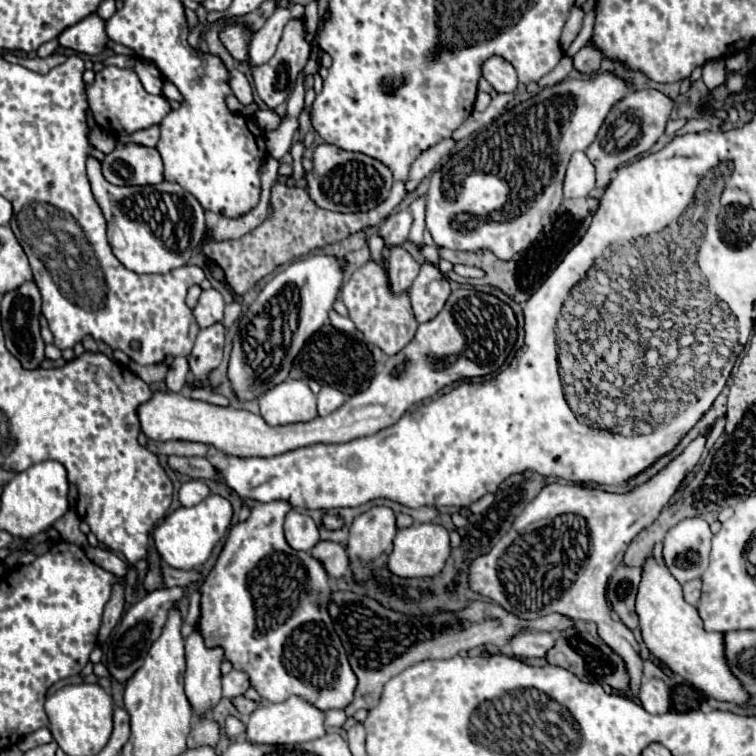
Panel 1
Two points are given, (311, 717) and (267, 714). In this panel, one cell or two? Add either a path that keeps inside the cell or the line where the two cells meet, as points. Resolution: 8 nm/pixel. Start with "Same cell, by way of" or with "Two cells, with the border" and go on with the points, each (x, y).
Same cell, by way of (289, 715)

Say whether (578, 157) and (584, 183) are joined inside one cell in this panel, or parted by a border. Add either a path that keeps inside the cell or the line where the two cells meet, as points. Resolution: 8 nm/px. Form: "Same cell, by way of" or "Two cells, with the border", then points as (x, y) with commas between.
Same cell, by way of (582, 170)

